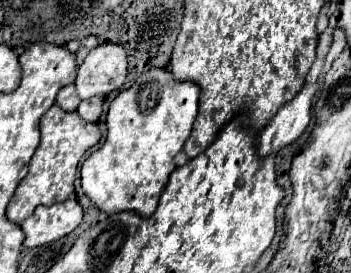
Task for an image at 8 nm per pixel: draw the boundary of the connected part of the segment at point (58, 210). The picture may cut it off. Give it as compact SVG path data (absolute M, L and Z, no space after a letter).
M75 196L53 206L37 206L33 216L29 216L21 228L25 232L25 246L35 248L51 244L69 232L73 232L83 222L83 208Z

